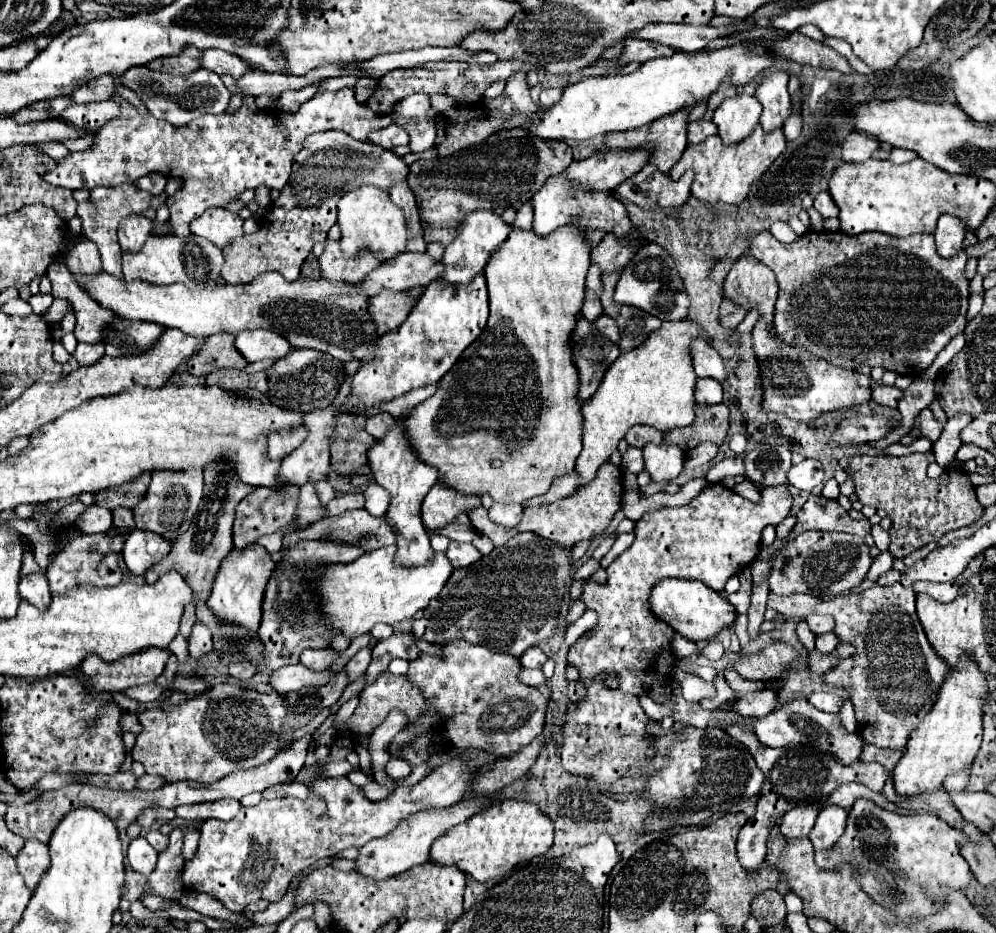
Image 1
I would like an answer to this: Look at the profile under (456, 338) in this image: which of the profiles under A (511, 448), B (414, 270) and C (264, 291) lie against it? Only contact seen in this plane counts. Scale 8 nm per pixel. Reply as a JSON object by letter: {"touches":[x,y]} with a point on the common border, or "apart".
{"A":{"touches":[480,331]},"B":{"touches":[431,282]},"C":{"touches":[371,352]}}

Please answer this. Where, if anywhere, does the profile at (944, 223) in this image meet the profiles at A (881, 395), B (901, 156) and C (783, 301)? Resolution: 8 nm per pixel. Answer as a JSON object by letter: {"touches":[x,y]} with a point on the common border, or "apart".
{"A":"apart","B":"apart","C":{"touches":[938,253]}}

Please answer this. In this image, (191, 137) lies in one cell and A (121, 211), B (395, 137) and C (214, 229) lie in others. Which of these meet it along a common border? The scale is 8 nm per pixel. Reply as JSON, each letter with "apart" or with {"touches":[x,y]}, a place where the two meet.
{"A":{"touches":[112,185]},"B":{"touches":[378,128]},"C":{"touches":[201,214]}}

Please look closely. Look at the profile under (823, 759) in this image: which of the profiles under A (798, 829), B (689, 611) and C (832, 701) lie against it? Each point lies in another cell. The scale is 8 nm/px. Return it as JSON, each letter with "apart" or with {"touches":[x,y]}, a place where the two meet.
{"A":{"touches":[797,806]},"B":"apart","C":"apart"}

